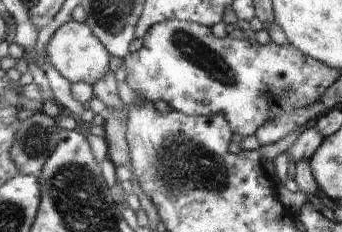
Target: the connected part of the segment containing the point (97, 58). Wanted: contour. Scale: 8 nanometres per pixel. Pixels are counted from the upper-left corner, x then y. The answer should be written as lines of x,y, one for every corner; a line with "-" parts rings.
70,20
68,23
64,23
62,27
58,27
46,45
46,52
47,57
51,59
52,67
71,84
82,82
93,86
111,72
108,51
84,22

